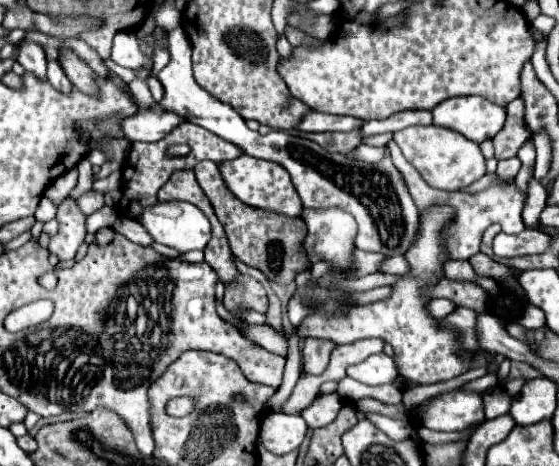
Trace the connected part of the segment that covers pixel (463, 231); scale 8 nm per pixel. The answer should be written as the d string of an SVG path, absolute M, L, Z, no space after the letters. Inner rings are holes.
M389 142L389 150L391 150L391 158L393 158L393 164L401 170L403 178L409 188L415 204L419 210L425 210L427 206L433 206L433 204L449 204L455 208L455 218L453 218L453 224L447 228L447 250L451 254L453 260L461 258L461 260L467 260L471 256L475 256L479 252L479 244L481 244L481 236L485 232L487 226L491 224L501 224L503 232L505 234L519 234L521 230L525 230L525 224L521 220L521 210L525 206L525 194L517 188L515 184L515 176L521 168L521 160L519 158L509 158L509 160L499 160L499 168L497 168L497 180L485 188L483 192L479 194L469 194L469 192L441 192L441 190L431 190L425 180L421 178L421 174L413 167L413 165L405 160L405 156L401 154L399 146L395 142Z

